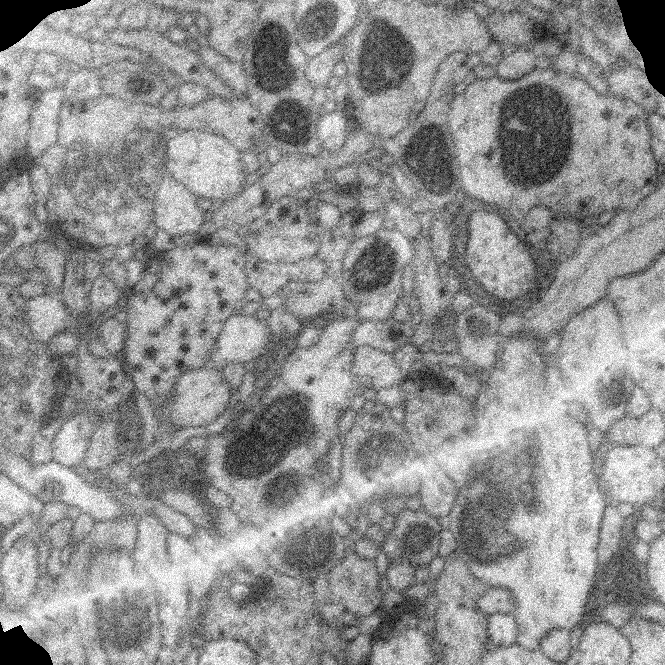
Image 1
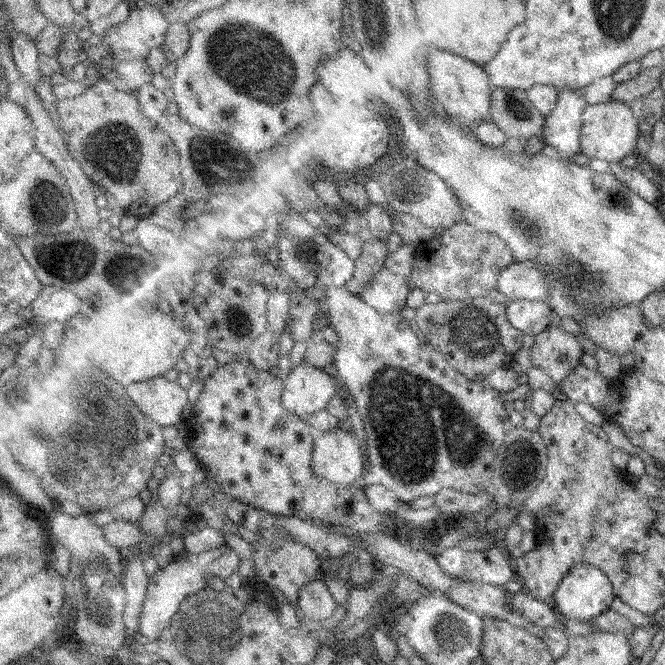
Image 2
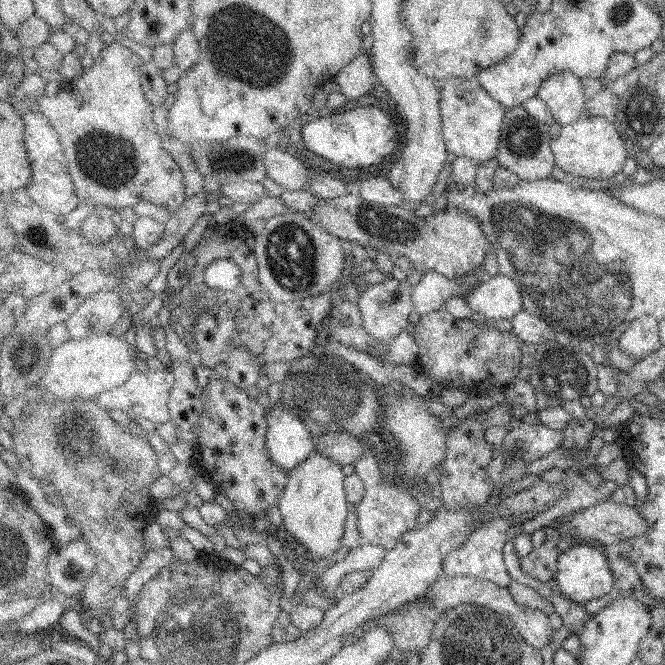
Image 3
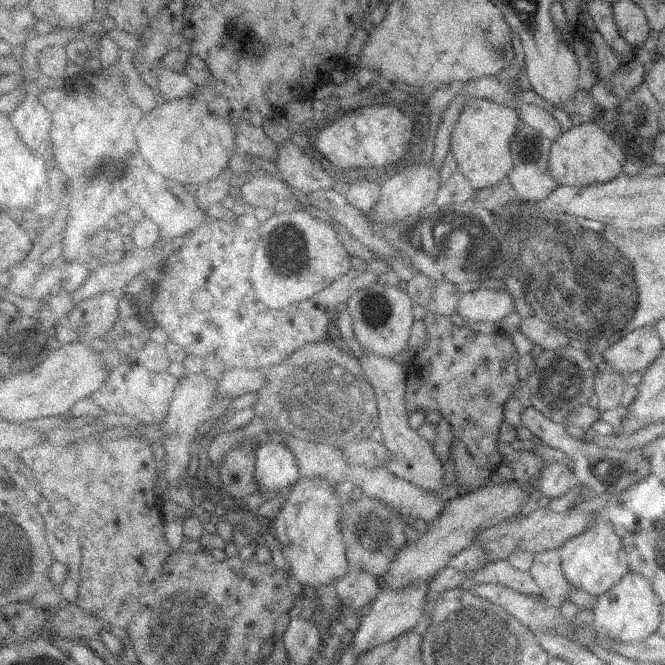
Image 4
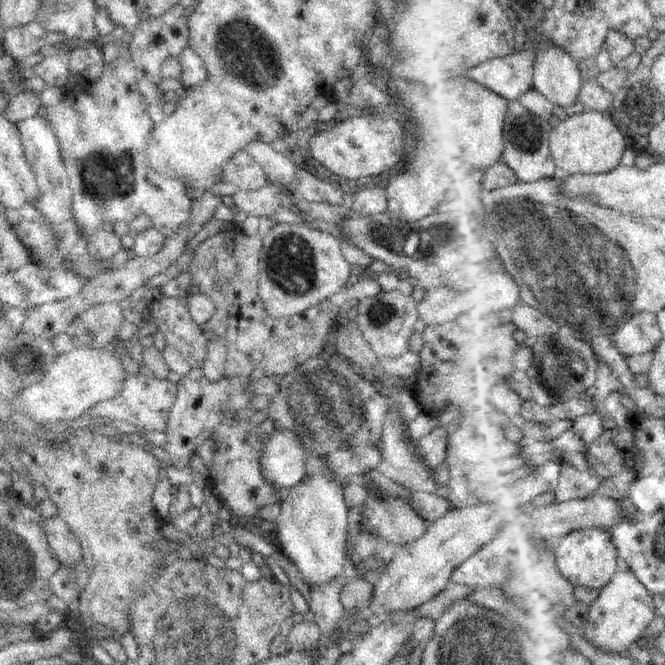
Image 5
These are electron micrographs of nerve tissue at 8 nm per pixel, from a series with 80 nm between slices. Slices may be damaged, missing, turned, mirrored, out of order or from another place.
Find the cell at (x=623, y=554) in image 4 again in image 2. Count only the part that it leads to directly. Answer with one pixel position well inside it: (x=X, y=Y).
(x=587, y=593)

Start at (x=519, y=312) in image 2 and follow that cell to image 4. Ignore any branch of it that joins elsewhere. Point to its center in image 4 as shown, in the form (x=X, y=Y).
(x=542, y=334)

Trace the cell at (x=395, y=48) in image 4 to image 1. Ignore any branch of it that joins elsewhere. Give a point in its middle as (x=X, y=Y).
(x=664, y=315)

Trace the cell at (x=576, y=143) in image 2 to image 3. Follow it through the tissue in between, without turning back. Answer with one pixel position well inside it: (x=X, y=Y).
(x=564, y=92)

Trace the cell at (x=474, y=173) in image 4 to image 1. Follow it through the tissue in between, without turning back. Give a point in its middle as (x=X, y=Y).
(x=590, y=345)

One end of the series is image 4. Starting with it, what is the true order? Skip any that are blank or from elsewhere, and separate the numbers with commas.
4, 5, 3, 1, 2

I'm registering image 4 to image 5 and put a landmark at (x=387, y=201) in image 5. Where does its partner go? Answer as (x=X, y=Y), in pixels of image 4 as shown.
(x=385, y=191)

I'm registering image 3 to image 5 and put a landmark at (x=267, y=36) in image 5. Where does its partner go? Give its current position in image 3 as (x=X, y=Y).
(x=265, y=26)

